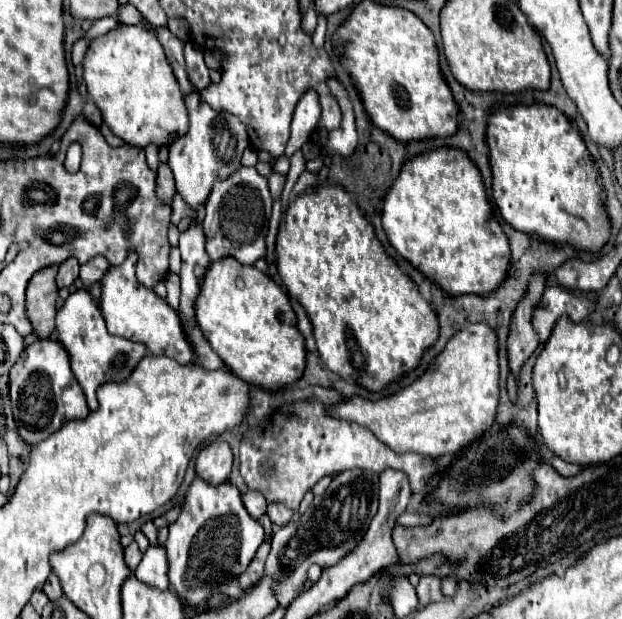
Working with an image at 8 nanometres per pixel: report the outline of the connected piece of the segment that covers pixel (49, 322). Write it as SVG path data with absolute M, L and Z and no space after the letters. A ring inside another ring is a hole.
M49 266L33 274L27 286L27 300L25 300L25 314L33 324L33 332L39 340L49 338L55 330L55 300L59 290L55 286L55 274L59 266Z

